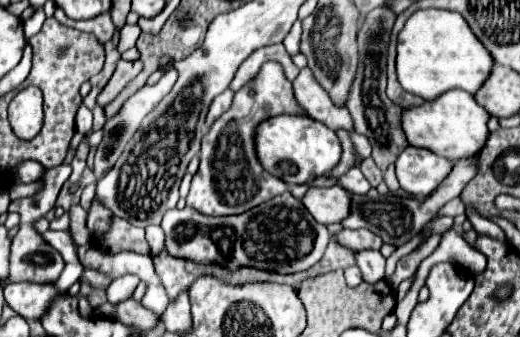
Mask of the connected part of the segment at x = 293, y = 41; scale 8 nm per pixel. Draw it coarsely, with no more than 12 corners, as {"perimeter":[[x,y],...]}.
{"perimeter":[[296,20],[284,46],[292,56],[300,52],[302,22]]}

